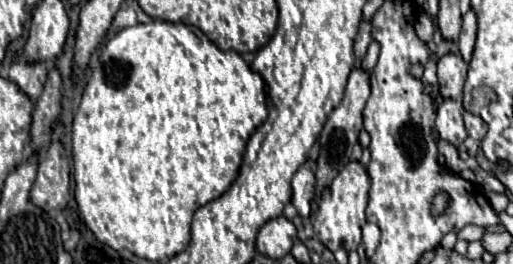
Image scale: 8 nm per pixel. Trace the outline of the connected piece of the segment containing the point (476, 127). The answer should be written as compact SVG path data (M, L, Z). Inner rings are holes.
M463 112L463 120L465 120L465 128L467 128L467 132L469 132L471 138L481 140L481 138L485 136L487 126L485 126L485 122L483 122L479 116L469 114L469 112Z

